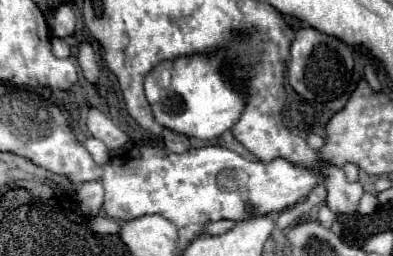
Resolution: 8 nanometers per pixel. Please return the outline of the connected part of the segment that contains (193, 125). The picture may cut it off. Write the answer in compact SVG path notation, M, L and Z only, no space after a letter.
M222 53L212 57L188 55L156 65L146 75L144 83L154 119L174 133L198 139L216 139L228 131L240 119L246 93L232 89L232 85L220 75L220 63Z

